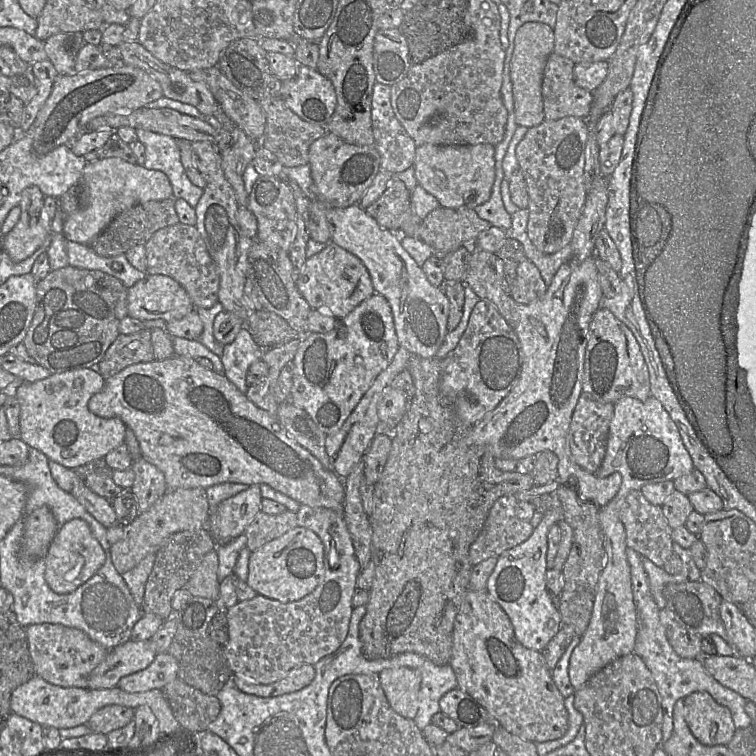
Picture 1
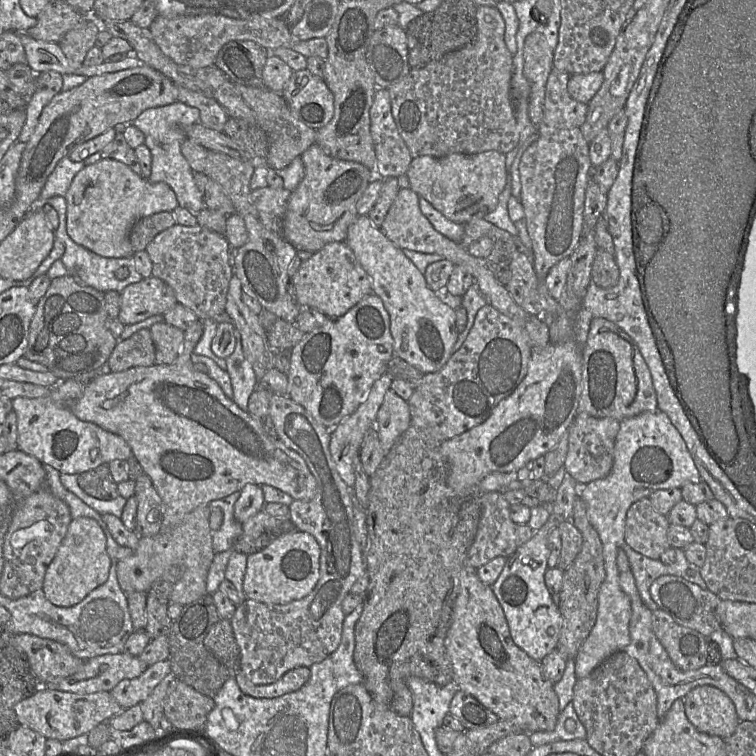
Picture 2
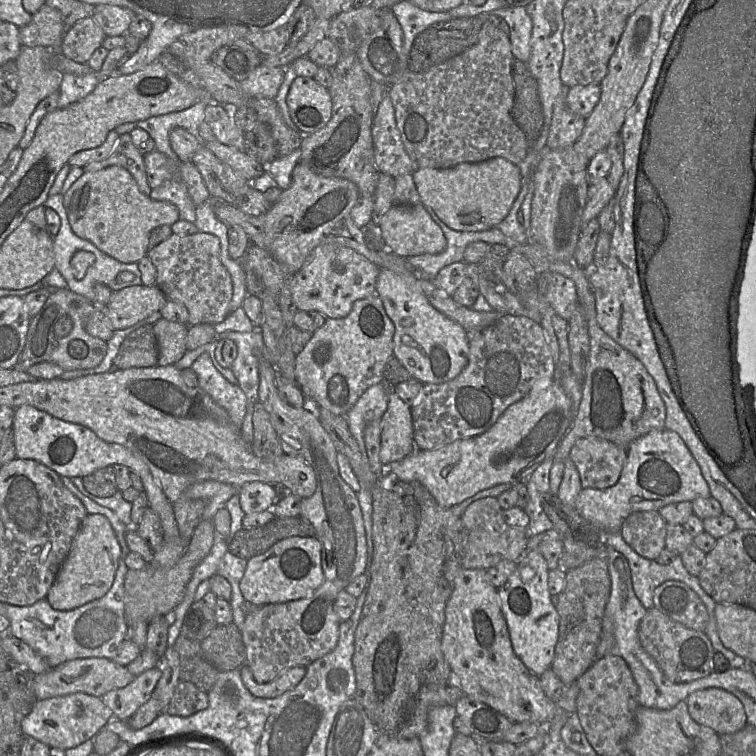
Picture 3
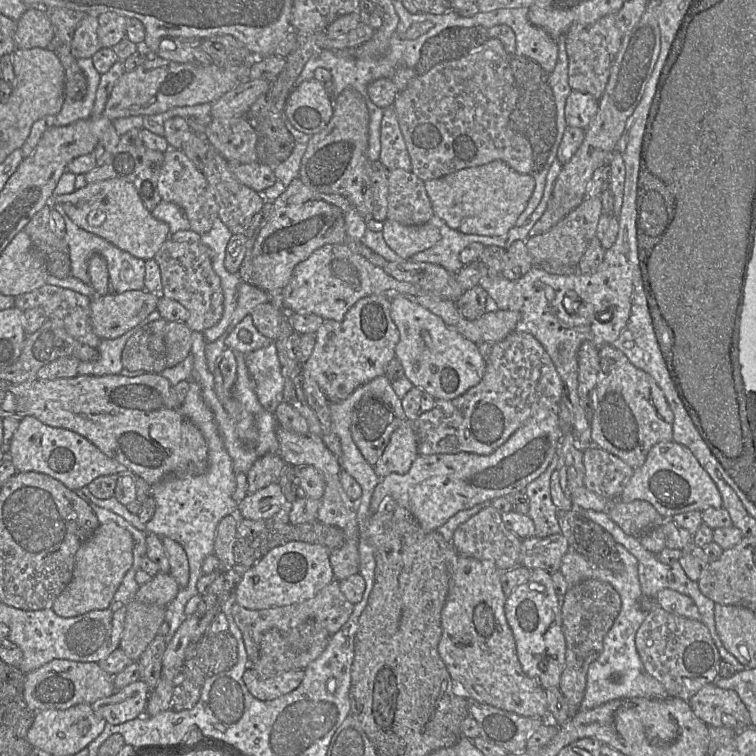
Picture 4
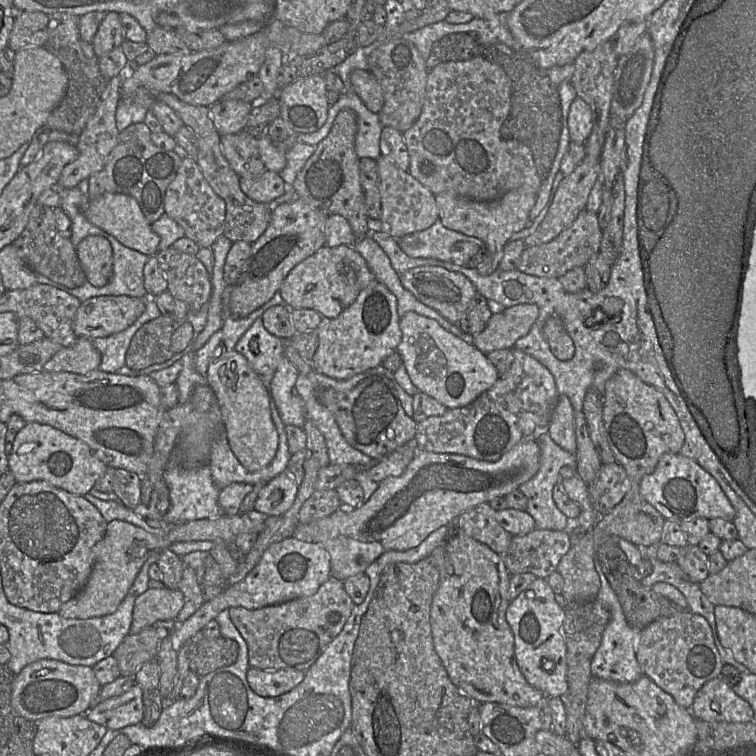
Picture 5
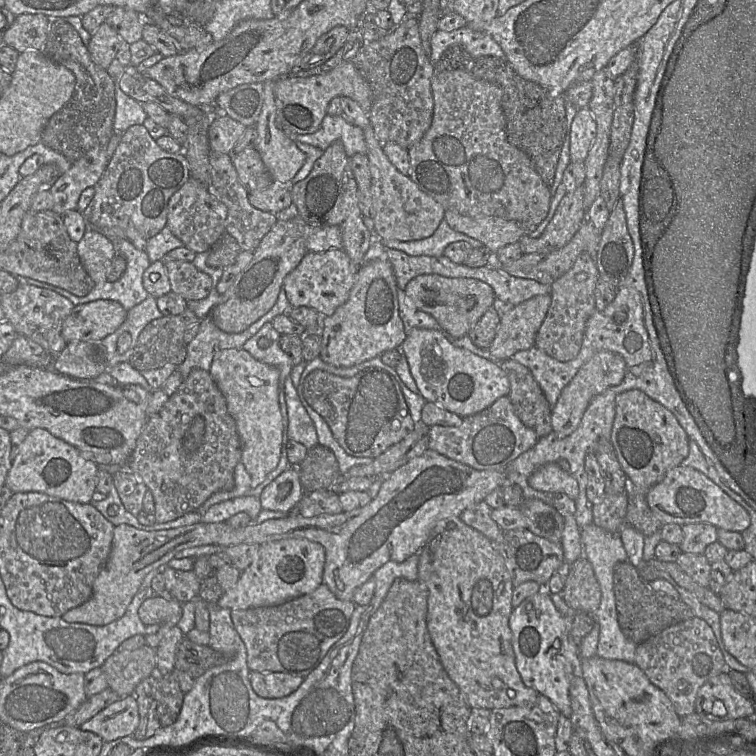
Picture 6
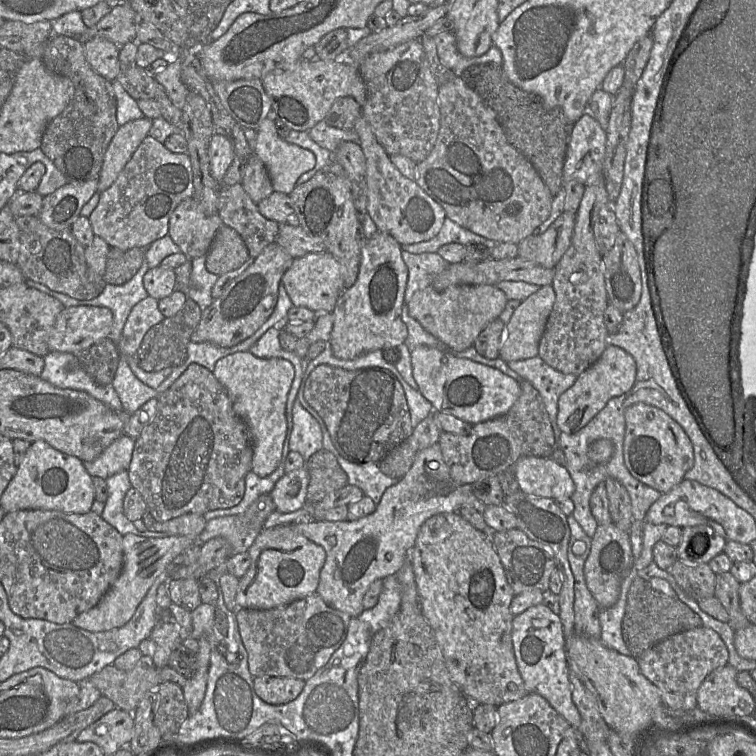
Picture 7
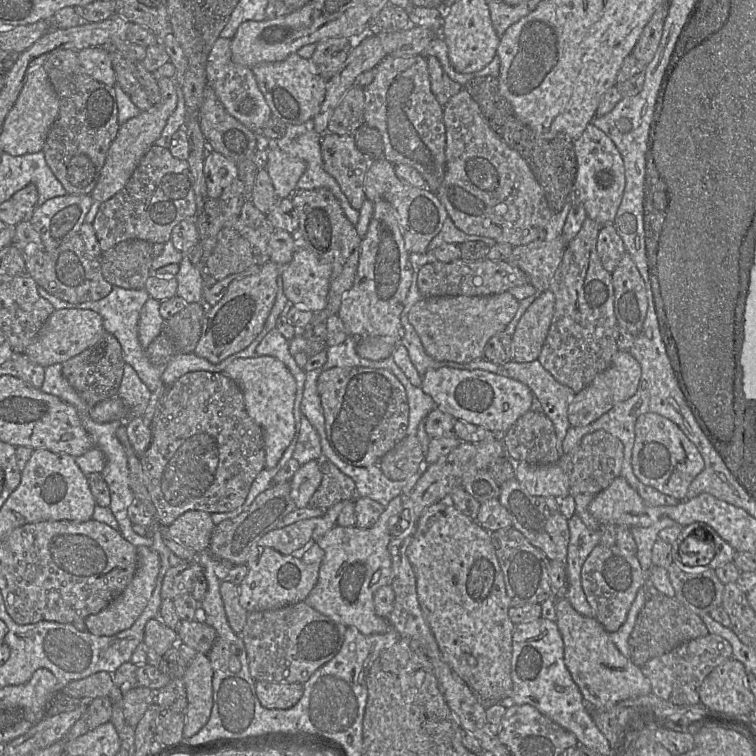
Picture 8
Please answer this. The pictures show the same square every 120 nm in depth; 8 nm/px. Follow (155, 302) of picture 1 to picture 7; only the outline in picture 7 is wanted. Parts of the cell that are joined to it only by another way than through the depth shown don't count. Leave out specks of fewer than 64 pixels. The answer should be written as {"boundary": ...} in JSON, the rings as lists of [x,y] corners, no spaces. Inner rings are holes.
{"boundary":[[[65,307],[50,334],[49,350],[76,354],[109,337],[112,326],[113,313],[107,307]]]}

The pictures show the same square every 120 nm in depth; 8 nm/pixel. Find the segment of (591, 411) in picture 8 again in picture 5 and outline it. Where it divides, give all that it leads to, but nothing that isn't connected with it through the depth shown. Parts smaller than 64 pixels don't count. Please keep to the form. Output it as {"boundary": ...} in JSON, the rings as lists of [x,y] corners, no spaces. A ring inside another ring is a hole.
{"boundary":[[[561,395],[554,410],[548,433],[560,447],[571,453],[577,453],[575,434],[575,411],[570,399]]]}

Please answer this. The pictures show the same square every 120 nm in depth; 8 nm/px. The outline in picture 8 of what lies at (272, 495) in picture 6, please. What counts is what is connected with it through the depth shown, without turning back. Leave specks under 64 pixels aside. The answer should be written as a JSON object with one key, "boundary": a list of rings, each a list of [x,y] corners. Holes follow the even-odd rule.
{"boundary":[[[310,461],[301,466],[290,480],[291,498],[297,508],[308,506],[321,481],[322,472],[318,461]]]}

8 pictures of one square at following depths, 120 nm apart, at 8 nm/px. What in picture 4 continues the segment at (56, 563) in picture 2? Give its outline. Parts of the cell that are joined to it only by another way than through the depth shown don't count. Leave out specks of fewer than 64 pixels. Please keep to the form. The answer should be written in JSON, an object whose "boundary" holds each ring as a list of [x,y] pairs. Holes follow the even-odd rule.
{"boundary":[[[115,522],[100,524],[77,551],[72,580],[54,601],[53,611],[61,617],[76,617],[92,610],[108,608],[132,565],[133,548],[133,537],[128,530]]]}

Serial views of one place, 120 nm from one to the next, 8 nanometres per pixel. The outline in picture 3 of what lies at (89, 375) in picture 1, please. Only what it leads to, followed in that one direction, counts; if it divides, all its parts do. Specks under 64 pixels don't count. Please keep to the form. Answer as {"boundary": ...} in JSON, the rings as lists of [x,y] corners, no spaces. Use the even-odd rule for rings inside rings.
{"boundary":[[[21,405],[15,409],[12,430],[18,458],[40,462],[60,476],[70,479],[76,476],[84,477],[100,468],[115,464],[124,465],[136,472],[142,480],[143,492],[147,496],[149,507],[159,517],[164,541],[179,539],[172,503],[153,478],[148,466],[122,445],[106,442],[83,425],[66,422],[31,405]]]}

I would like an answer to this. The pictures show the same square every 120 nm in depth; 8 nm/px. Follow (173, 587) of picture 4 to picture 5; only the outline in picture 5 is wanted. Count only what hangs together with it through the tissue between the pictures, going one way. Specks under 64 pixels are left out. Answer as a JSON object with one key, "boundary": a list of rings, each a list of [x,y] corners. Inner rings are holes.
{"boundary":[[[147,589],[135,600],[129,634],[137,634],[160,620],[176,620],[185,601],[179,589]]]}

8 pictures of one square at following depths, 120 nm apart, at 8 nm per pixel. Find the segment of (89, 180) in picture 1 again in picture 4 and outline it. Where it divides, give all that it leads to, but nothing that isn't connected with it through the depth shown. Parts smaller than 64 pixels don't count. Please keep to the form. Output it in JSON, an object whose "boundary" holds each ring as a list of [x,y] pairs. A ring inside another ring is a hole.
{"boundary":[[[115,178],[88,183],[72,193],[52,198],[78,227],[104,238],[137,258],[154,258],[169,237],[168,224],[157,220],[146,209],[135,186],[128,181]]]}

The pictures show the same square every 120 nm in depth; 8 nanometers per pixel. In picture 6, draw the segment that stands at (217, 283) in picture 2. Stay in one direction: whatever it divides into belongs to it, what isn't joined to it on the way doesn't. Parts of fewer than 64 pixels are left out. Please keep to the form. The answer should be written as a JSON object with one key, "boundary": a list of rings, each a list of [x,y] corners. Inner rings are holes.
{"boundary":[[[181,260],[165,261],[171,291],[187,301],[205,299],[212,287],[212,278],[200,271],[192,262]]]}

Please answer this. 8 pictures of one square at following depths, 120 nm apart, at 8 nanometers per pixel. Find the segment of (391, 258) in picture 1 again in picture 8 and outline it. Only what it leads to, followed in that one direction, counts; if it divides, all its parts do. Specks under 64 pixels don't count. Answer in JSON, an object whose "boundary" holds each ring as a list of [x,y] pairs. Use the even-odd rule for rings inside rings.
{"boundary":[[[431,369],[422,376],[421,388],[433,398],[436,408],[458,420],[482,426],[496,435],[505,434],[535,404],[533,392],[524,383],[480,369]]]}

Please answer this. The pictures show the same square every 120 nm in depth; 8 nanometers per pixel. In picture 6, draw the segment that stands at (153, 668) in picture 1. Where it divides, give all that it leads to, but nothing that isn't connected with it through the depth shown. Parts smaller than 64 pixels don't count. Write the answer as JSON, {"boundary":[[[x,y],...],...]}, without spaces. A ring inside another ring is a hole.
{"boundary":[[[134,694],[112,703],[80,728],[100,736],[104,742],[111,742],[131,736],[139,725],[138,703]]]}

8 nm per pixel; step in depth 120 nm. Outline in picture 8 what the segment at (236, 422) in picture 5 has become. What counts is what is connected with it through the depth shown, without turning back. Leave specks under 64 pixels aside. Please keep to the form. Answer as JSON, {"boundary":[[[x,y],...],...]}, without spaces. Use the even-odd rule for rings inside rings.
{"boundary":[[[273,356],[237,358],[228,364],[223,373],[241,388],[249,416],[262,428],[265,442],[265,468],[279,463],[295,436],[294,403],[297,385],[288,367]]]}

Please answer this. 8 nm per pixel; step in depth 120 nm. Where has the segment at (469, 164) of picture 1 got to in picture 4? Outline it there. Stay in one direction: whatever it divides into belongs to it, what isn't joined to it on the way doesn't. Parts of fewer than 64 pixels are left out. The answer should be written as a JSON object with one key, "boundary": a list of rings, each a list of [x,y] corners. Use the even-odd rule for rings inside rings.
{"boundary":[[[494,160],[487,164],[464,168],[441,178],[424,181],[434,216],[442,219],[450,228],[463,234],[500,236],[515,226],[535,188],[535,179],[530,174],[521,174],[505,162]]]}

